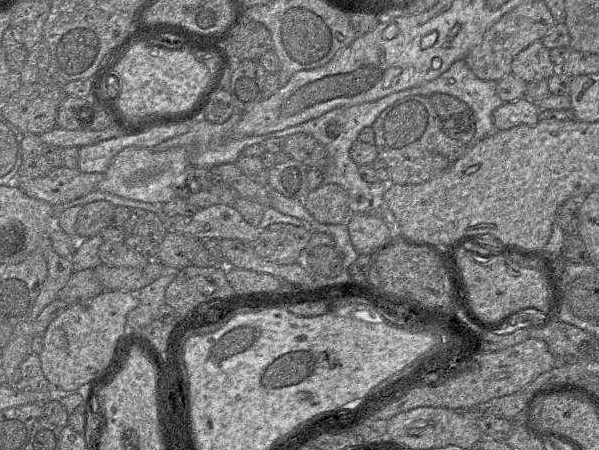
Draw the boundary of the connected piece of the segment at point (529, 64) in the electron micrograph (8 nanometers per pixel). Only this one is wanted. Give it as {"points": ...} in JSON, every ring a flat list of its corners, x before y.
{"points":[[541,40,531,43,512,60,511,73,525,82,548,79,557,71,550,59,550,49]]}

